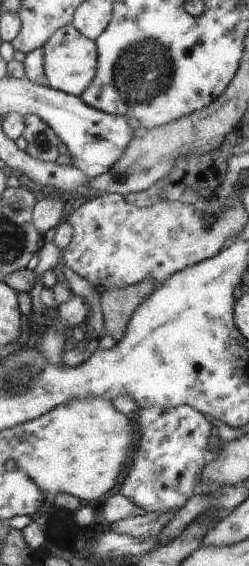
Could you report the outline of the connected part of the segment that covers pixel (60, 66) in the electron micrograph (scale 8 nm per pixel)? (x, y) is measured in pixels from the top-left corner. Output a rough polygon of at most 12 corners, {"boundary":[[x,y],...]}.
{"boundary":[[72,23],[43,46],[48,85],[80,97],[97,70],[96,43]]}

